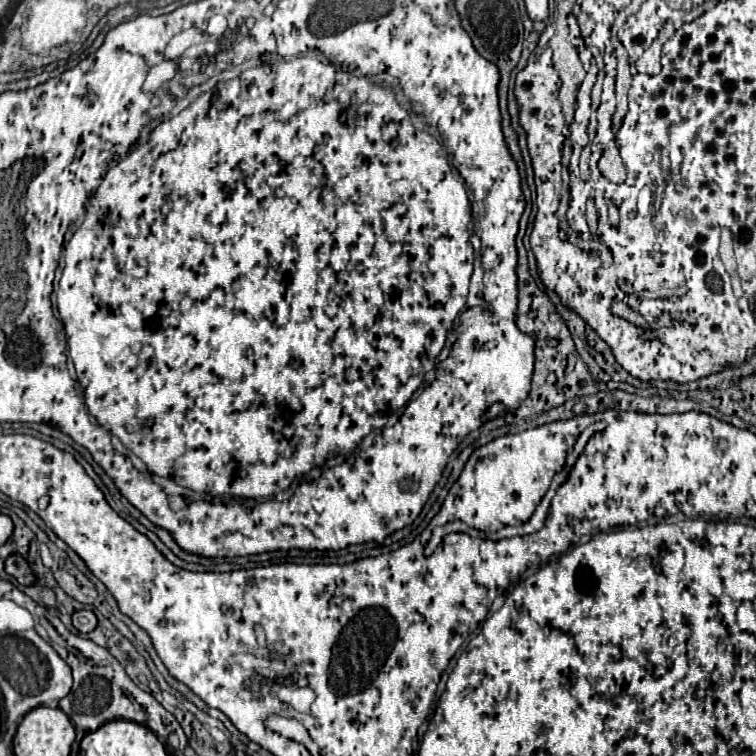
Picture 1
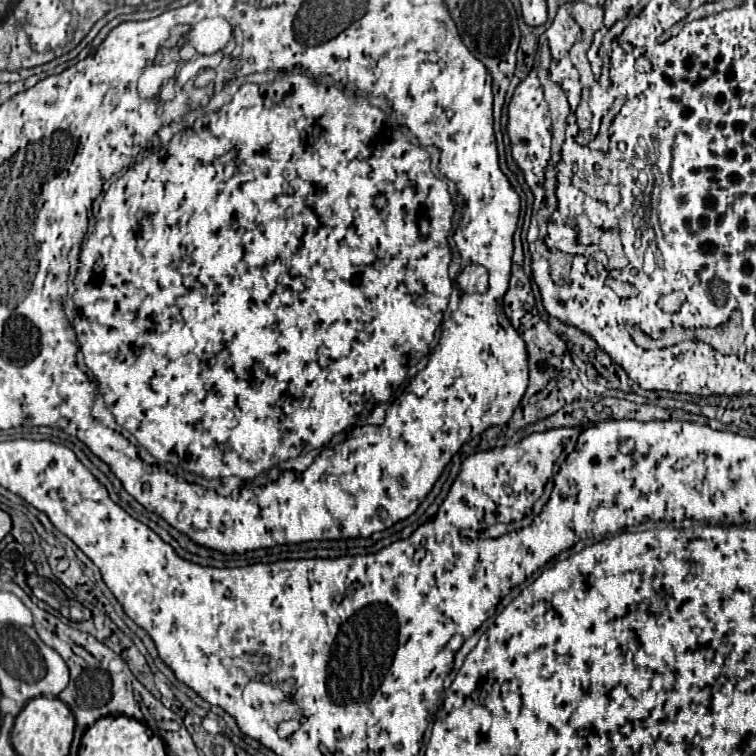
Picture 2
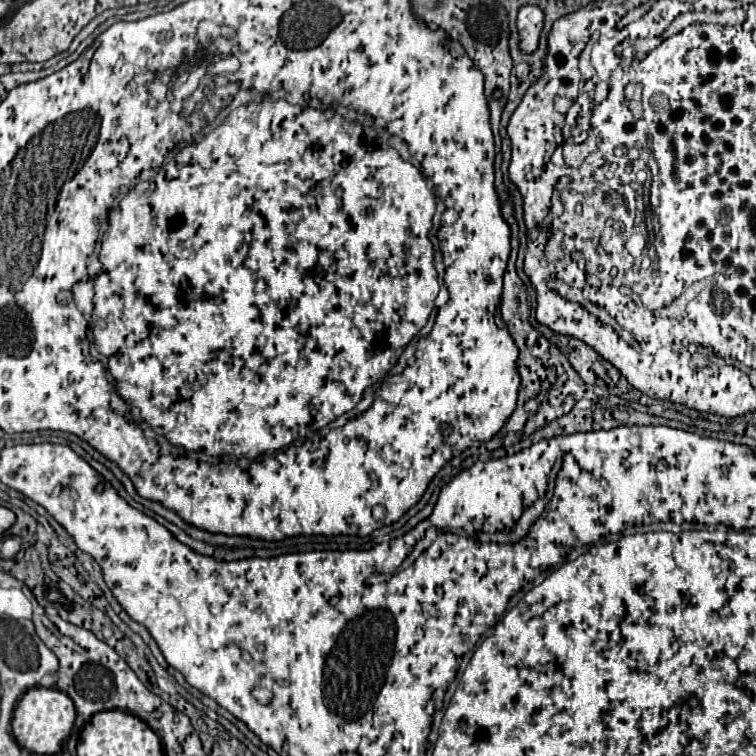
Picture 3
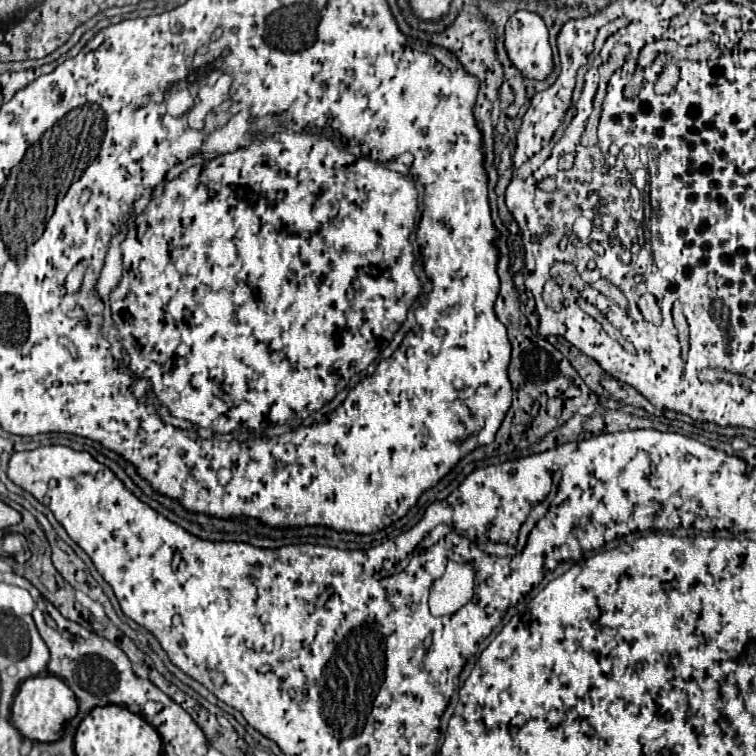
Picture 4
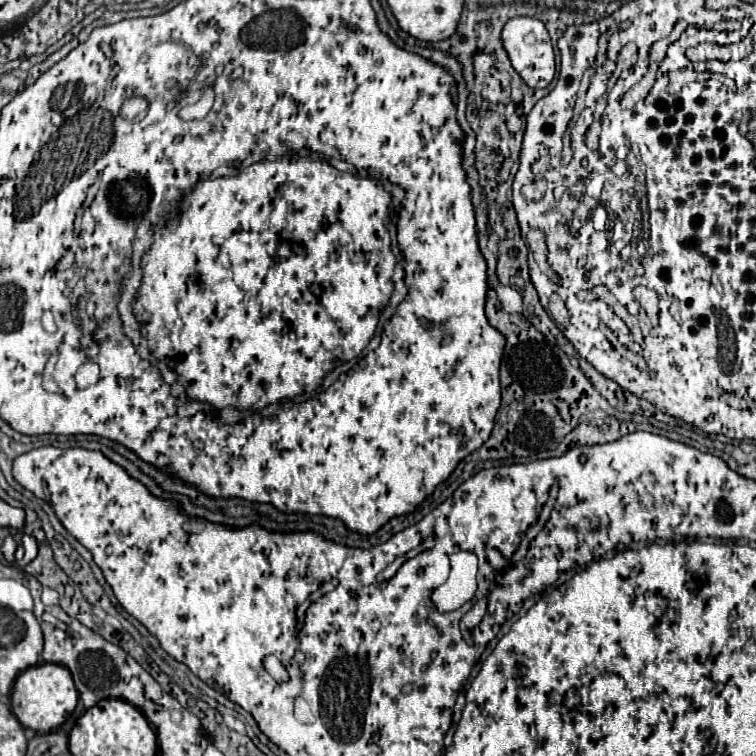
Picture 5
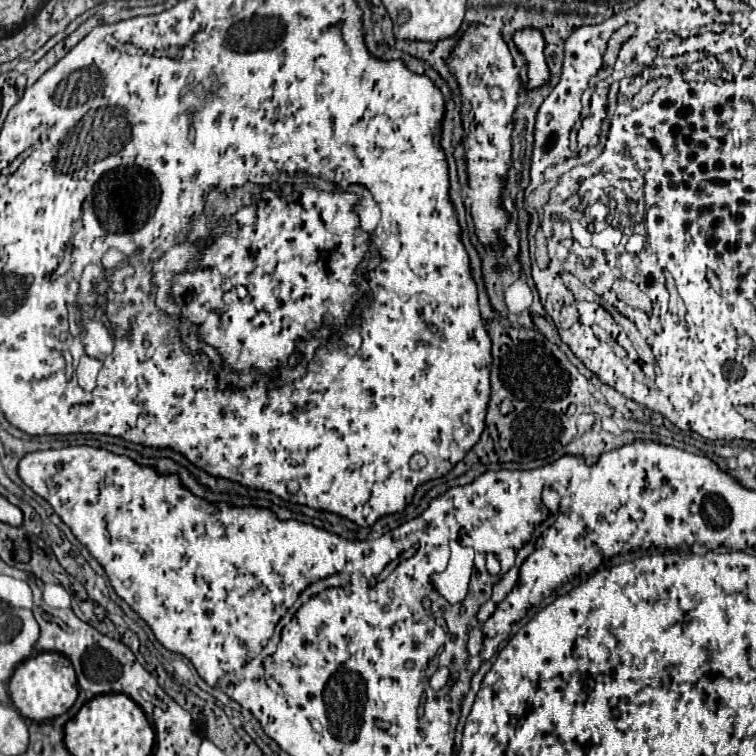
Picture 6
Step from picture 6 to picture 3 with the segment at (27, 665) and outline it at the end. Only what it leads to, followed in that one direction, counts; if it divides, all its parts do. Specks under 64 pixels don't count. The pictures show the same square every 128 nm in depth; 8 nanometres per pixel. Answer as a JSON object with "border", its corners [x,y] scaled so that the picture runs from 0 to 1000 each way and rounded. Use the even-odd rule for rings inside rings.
{"border":[[[45,907],[34,913],[34,918],[26,923],[26,929],[19,937],[19,950],[16,950],[16,966],[21,974],[21,981],[48,997],[74,997],[79,995],[82,984],[87,981],[95,958],[101,950],[101,937],[98,929],[90,918],[79,915],[77,910],[58,910],[58,907]]]}

